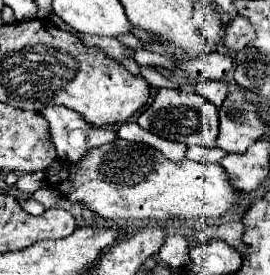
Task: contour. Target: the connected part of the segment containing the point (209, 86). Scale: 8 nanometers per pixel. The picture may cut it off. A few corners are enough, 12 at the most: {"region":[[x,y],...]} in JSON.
{"region":[[202,82],[196,92],[218,110],[230,86],[224,82]]}

